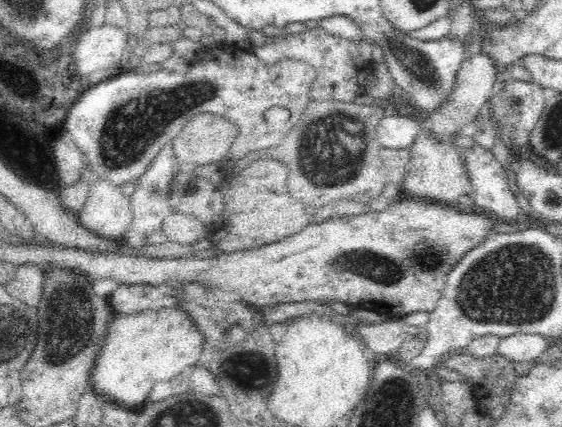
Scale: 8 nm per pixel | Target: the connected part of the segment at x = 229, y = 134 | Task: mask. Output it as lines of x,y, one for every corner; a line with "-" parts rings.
212,113
195,115
172,140
176,159
187,159
195,165
207,165
223,159
237,137
239,129

